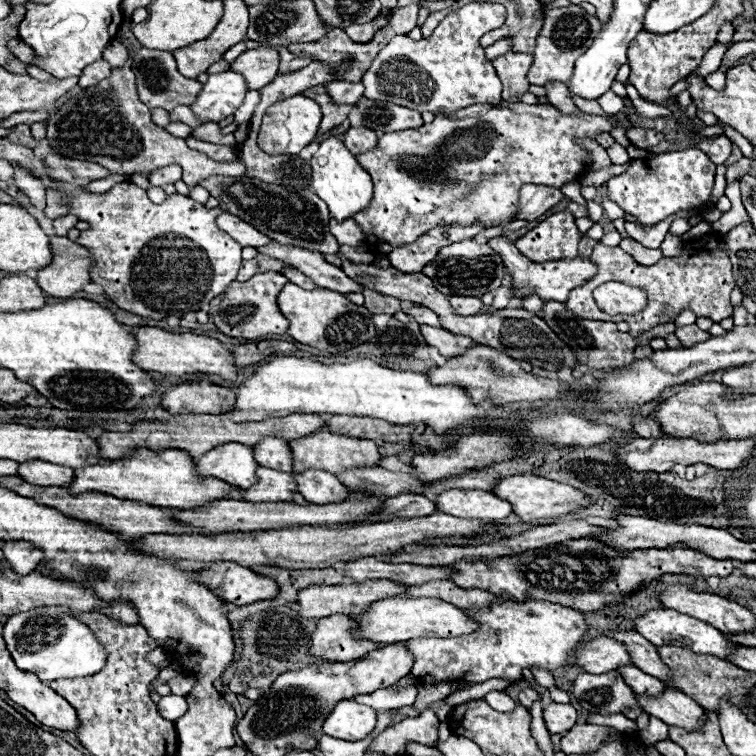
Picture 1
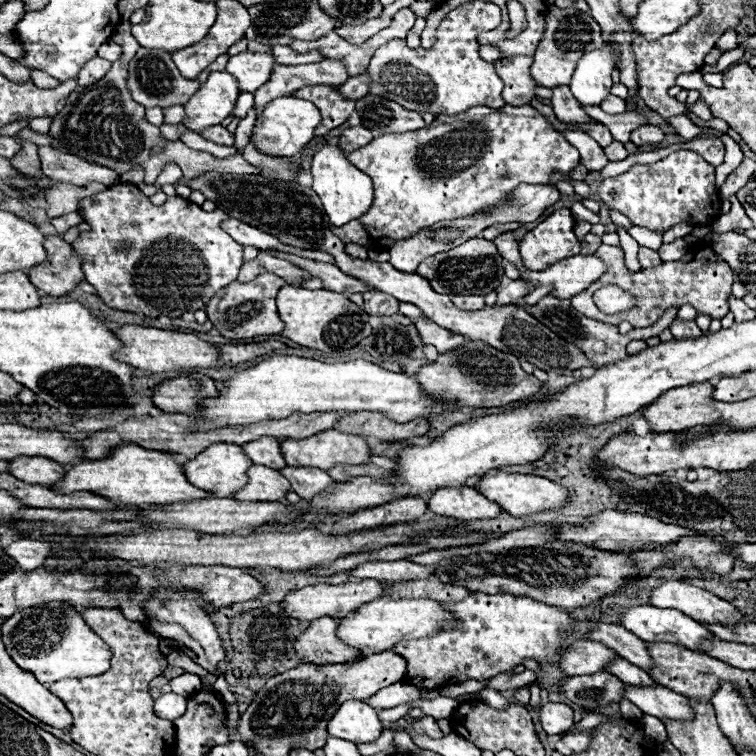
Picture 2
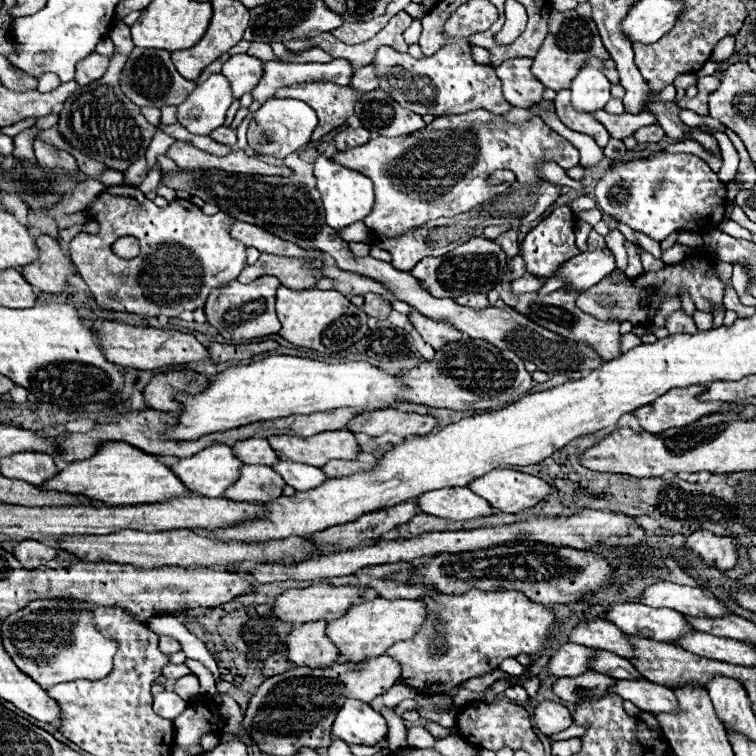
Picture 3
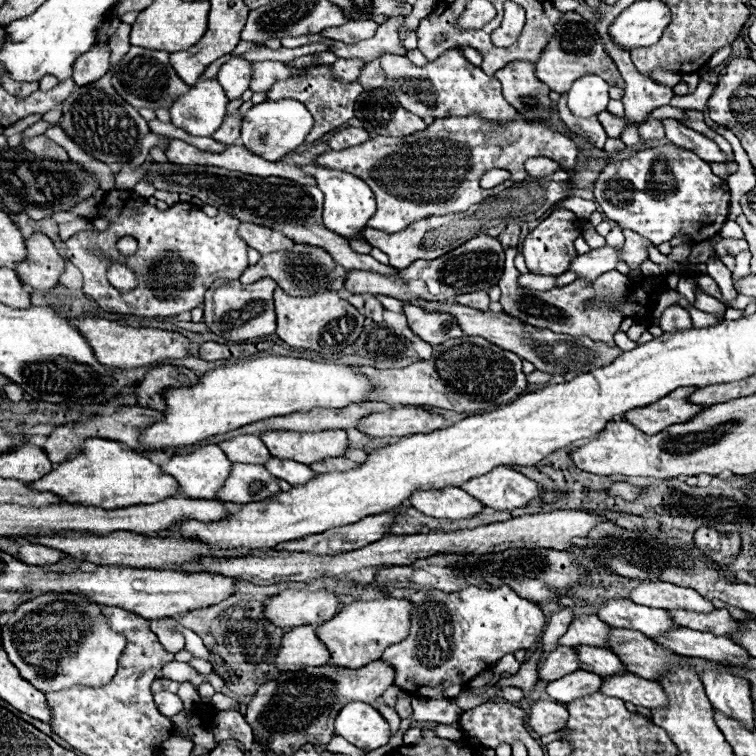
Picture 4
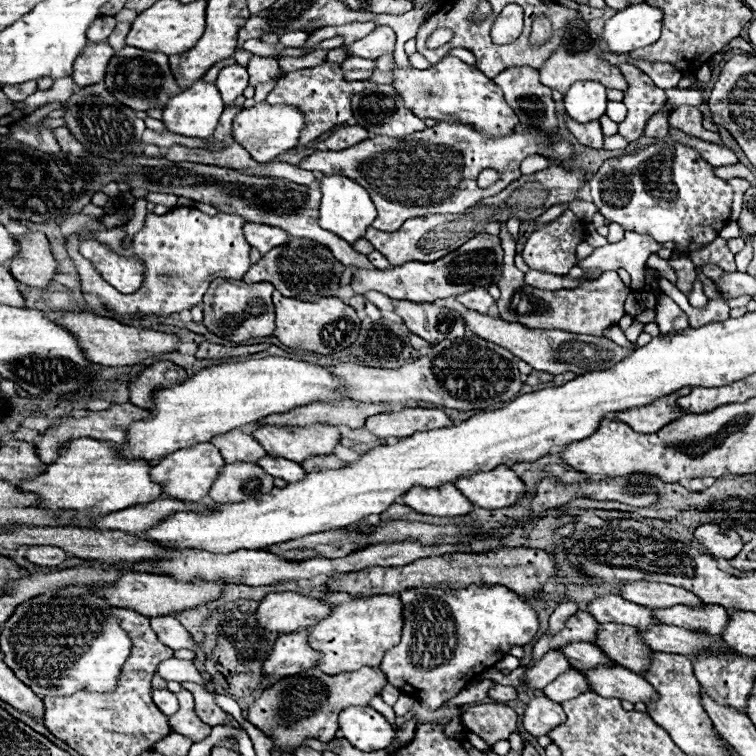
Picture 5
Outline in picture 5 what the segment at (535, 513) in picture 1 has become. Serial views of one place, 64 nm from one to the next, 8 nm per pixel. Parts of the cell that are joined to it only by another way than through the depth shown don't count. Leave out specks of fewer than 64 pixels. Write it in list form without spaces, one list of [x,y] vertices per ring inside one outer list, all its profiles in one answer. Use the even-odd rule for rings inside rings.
[[[504,464],[490,472],[478,472],[468,478],[458,478],[456,488],[478,508],[486,510],[508,508],[528,496],[528,486]]]

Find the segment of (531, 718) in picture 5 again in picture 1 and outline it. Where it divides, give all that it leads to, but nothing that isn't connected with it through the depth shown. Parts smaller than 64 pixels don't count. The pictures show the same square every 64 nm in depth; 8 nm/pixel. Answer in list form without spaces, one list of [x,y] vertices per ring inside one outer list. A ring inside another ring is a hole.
[[[550,702],[544,708],[544,722],[550,734],[564,734],[576,724],[576,710],[570,704],[558,704]]]

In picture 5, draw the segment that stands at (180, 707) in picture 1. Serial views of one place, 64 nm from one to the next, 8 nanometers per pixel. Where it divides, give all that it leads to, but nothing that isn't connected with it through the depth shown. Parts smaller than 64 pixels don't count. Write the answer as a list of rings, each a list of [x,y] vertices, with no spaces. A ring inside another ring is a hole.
[[[154,690],[154,692],[152,692],[152,698],[154,698],[154,704],[156,704],[166,716],[176,714],[176,710],[178,710],[178,698],[176,698],[176,694],[172,694],[170,690]]]

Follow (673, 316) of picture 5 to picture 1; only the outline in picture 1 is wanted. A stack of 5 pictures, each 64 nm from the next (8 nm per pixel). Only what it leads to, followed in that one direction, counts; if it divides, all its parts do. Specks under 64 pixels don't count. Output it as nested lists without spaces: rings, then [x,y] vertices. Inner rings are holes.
[[[696,324],[684,326],[684,328],[676,328],[676,336],[682,340],[684,346],[694,346],[696,342],[704,342],[712,337],[709,332],[700,330]]]

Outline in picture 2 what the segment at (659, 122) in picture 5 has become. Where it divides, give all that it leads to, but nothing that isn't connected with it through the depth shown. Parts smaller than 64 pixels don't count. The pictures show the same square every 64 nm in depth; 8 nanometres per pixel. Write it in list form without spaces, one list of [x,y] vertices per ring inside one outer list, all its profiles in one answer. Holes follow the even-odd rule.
[[[640,126],[630,134],[630,140],[636,146],[644,146],[644,144],[658,144],[664,140],[664,132],[656,126]]]

